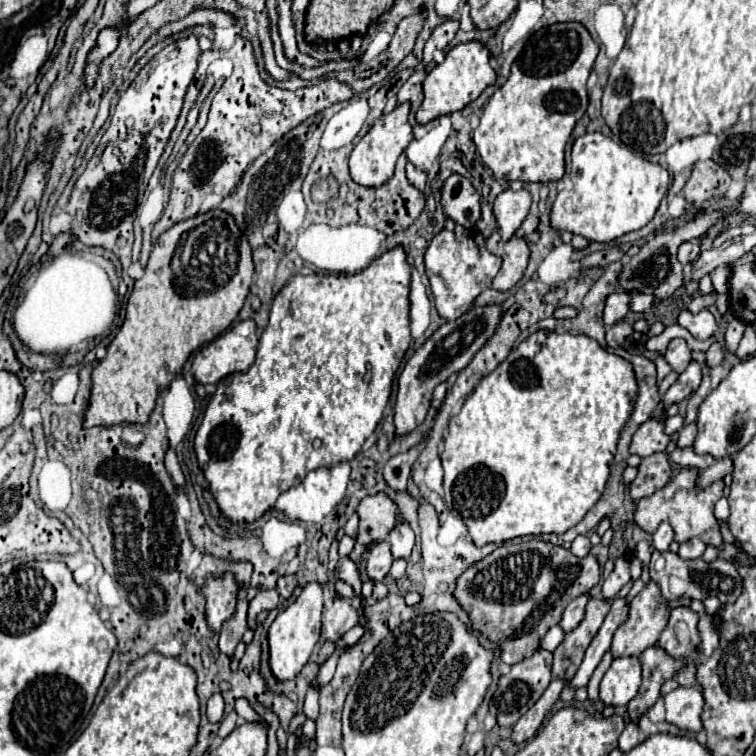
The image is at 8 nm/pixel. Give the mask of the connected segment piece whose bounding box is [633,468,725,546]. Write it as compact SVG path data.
M681 470L665 488L661 488L659 492L637 500L635 504L635 524L639 528L643 528L645 532L653 534L655 526L659 526L659 522L667 520L671 522L673 530L675 530L675 540L677 542L687 542L689 538L701 538L705 544L709 546L719 546L721 540L721 532L717 526L717 518L713 516L713 506L715 502L723 496L723 480L711 484L709 488L703 490L695 490L695 478L697 478L697 470Z

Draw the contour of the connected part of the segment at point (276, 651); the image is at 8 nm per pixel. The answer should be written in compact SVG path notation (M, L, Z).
M311 582L303 588L295 604L287 606L273 620L267 632L267 640L269 640L269 668L277 680L295 678L301 672L301 668L309 662L321 634L321 610L323 610L323 590L317 582Z

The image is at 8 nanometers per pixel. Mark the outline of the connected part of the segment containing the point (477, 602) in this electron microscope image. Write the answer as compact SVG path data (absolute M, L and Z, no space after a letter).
M525 540L515 542L509 546L495 548L483 560L471 564L455 582L453 596L457 598L459 606L469 614L471 628L477 634L483 634L491 642L495 642L501 650L501 662L515 664L523 658L529 658L541 644L545 632L551 626L557 626L565 606L581 594L587 594L601 578L601 568L595 556L577 558L571 554L569 548L553 546L551 542L543 540Z

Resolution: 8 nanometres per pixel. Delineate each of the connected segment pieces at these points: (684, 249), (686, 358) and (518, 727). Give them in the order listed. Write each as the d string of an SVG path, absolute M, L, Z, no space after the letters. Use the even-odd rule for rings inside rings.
M689 240L689 242L683 242L679 246L679 252L677 252L677 260L681 264L689 264L689 262L695 262L695 258L699 256L699 240Z
M681 338L671 340L669 346L667 346L667 350L665 350L665 360L669 362L669 366L677 374L681 374L687 368L687 364L691 362L691 350L687 348L685 340L681 340Z
M553 678L551 684L547 686L547 690L543 692L543 696L519 718L519 722L513 726L513 734L511 734L511 740L521 744L521 742L527 742L529 738L535 736L535 732L539 730L541 722L545 720L545 716L551 712L553 704L559 700L559 694L563 690L565 682L561 678Z

